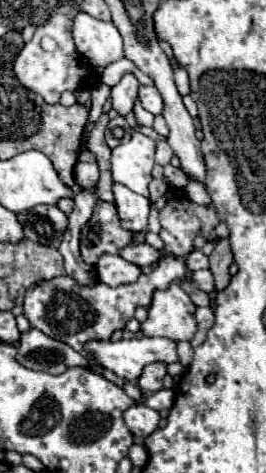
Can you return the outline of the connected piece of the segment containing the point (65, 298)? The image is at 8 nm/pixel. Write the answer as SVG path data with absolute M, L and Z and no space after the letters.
M164 255L152 271L142 273L136 283L108 287L104 283L96 283L94 287L78 285L72 277L62 275L56 279L40 281L32 289L26 291L24 297L24 315L34 329L40 329L52 339L68 343L78 353L88 355L84 351L84 343L90 339L110 339L116 329L124 329L124 325L134 317L134 309L138 305L148 307L152 301L152 293L156 289L166 289L172 281L184 279L188 273L186 263L178 257Z

